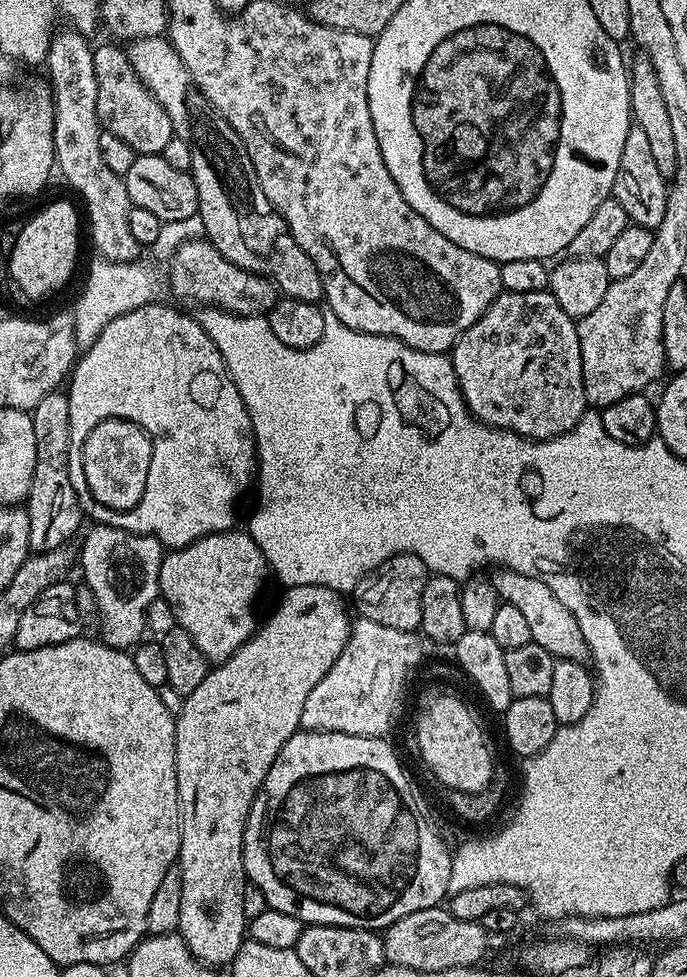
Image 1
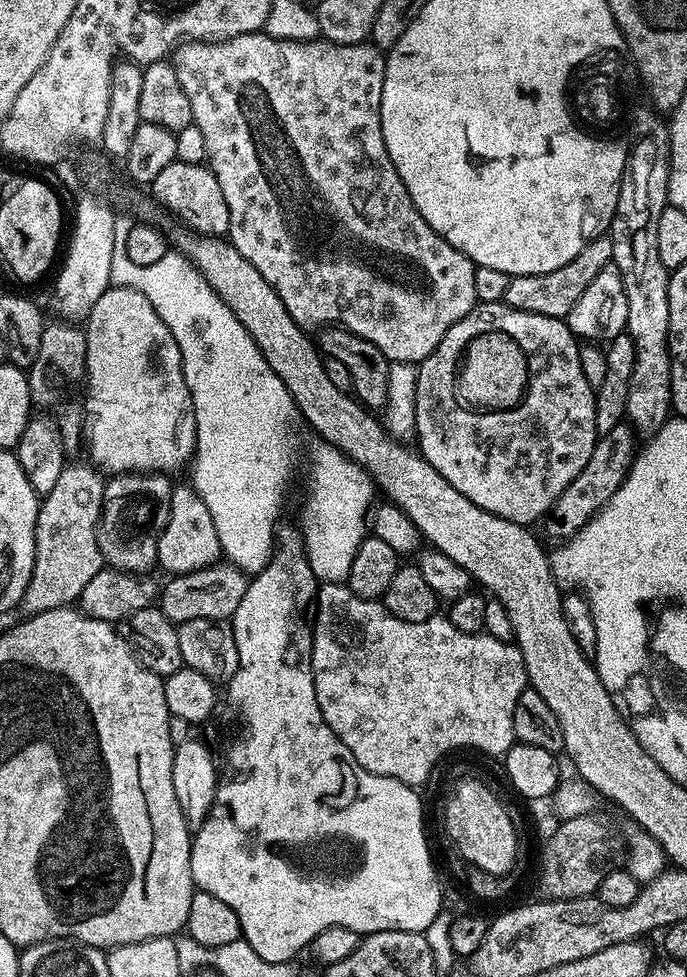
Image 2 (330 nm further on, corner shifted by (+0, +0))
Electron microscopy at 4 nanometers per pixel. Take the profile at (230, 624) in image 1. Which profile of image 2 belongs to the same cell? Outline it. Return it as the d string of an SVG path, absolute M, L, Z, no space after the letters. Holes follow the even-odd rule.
M191 486L173 487L172 501L170 502L170 518L166 526L160 529L158 542L157 565L172 576L190 574L209 568L221 559L218 530L214 530L214 518L210 518L210 510L206 510L206 502L196 493Z

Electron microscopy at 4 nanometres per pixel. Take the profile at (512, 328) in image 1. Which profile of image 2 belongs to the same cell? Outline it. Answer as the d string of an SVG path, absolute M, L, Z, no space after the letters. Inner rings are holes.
M503 302L498 304L477 303L471 308L438 342L436 349L426 359L420 361L416 368L416 431L414 440L420 443L419 455L424 457L454 490L464 494L470 502L488 511L492 515L501 516L512 523L532 526L540 515L551 509L557 498L564 493L566 486L578 478L582 466L590 462L590 454L594 454L598 433L596 430L596 394L586 382L586 374L582 374L582 362L580 361L580 344L577 337L573 336L567 323L559 316L547 316L546 314L534 314L526 310L511 308Z

